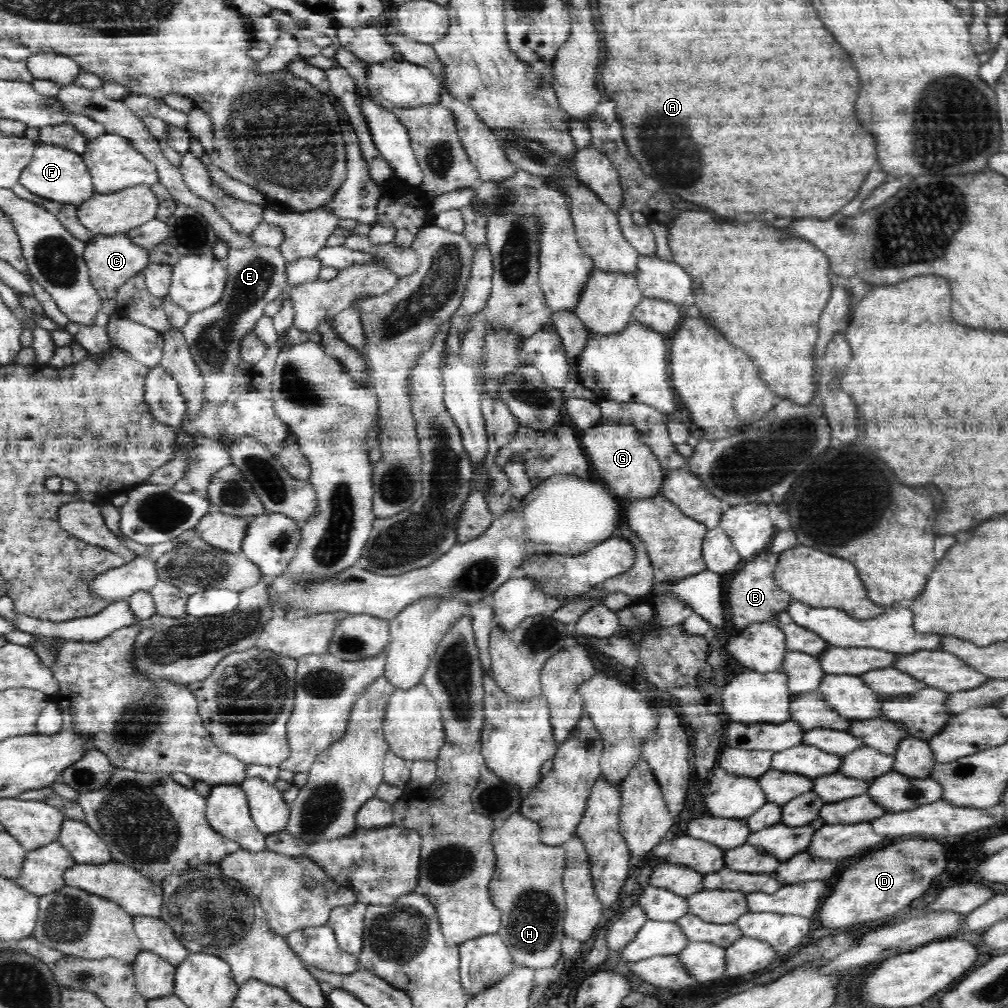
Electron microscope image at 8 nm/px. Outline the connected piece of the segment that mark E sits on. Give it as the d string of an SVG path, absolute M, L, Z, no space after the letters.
M256 245L230 249L223 261L228 271L228 282L220 300L207 309L191 313L182 328L189 354L203 378L202 400L205 405L213 406L223 405L226 398L235 392L235 377L240 373L240 342L254 331L268 302L288 293L291 288L286 275L287 262L279 248Z

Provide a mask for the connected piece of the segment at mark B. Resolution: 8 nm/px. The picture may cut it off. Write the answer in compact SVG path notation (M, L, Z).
M769 552L747 562L734 574L730 588L726 590L726 602L730 608L730 618L736 629L744 630L753 623L774 621L776 616L788 609L792 595L782 590L775 581L775 568L779 561L779 553Z

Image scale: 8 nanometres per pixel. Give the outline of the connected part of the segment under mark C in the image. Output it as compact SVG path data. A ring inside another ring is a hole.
M126 234L112 236L96 235L85 243L83 254L85 264L89 268L92 287L97 291L102 300L114 299L124 282L142 273L148 266L148 250L136 246Z

